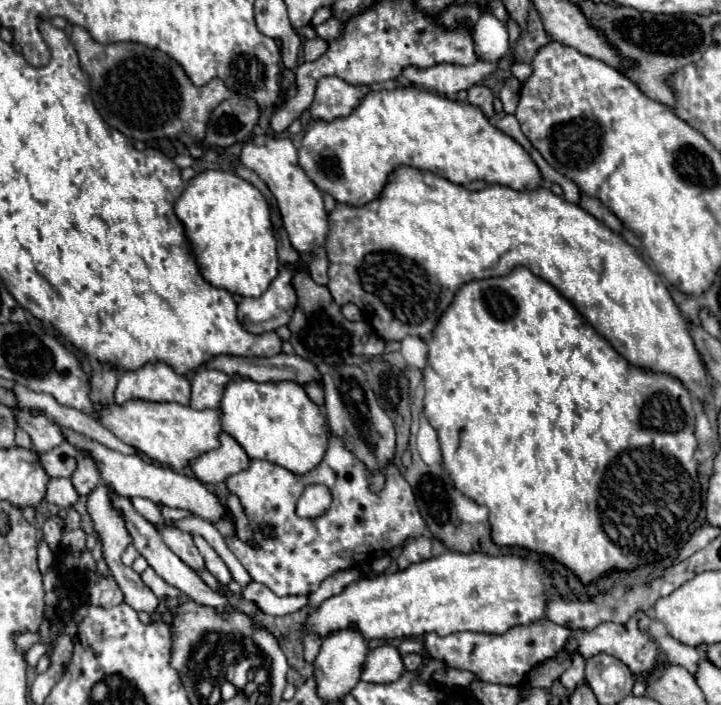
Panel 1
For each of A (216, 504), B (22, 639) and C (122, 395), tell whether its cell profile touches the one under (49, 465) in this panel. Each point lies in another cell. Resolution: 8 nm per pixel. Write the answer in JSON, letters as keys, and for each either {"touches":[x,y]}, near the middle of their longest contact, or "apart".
{"A":{"touches":[71,444]},"B":"apart","C":"apart"}

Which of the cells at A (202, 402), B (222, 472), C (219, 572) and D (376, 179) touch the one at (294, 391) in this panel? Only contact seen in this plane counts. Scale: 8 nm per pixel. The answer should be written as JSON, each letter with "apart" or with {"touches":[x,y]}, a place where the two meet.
{"A":{"touches":[224,392]},"B":{"touches":[238,443]},"C":"apart","D":"apart"}

